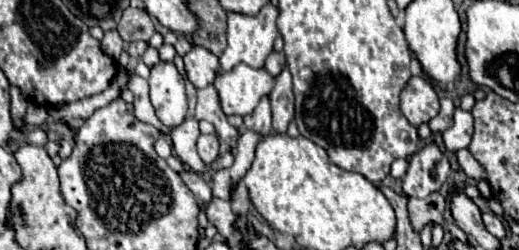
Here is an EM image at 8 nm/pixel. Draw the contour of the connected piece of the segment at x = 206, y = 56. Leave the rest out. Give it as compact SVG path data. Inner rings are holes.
M192 47L192 51L188 51L184 55L184 67L186 67L188 79L192 81L192 85L196 89L202 89L202 87L208 87L210 83L214 83L220 63L212 51L208 51L204 47Z

